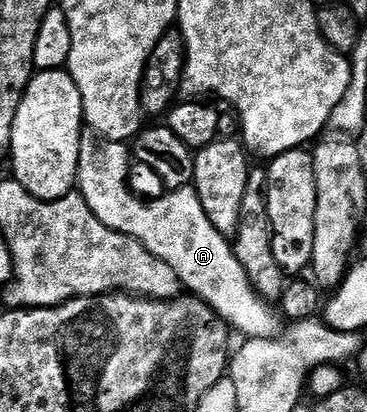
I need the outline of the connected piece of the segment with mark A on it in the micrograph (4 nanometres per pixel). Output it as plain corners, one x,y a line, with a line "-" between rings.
87,133
81,138
79,145
79,169
77,170
77,187
79,193
91,205
91,213
107,225
107,229
115,229
135,241
139,241
159,261
167,261
171,269
181,278
182,288
201,299
215,312
220,319
224,319
234,332
242,331
245,339
275,339
282,334
283,323
276,315
274,308
266,303
263,297
251,285
243,265
239,265
239,257
235,257
233,245
230,240
224,239
211,225
207,213
203,213
203,201
199,201
197,192
192,187
184,187
178,191
168,192
156,203
153,199
140,199
129,188
129,163
131,164
131,151
124,143
116,143
104,139
102,135

